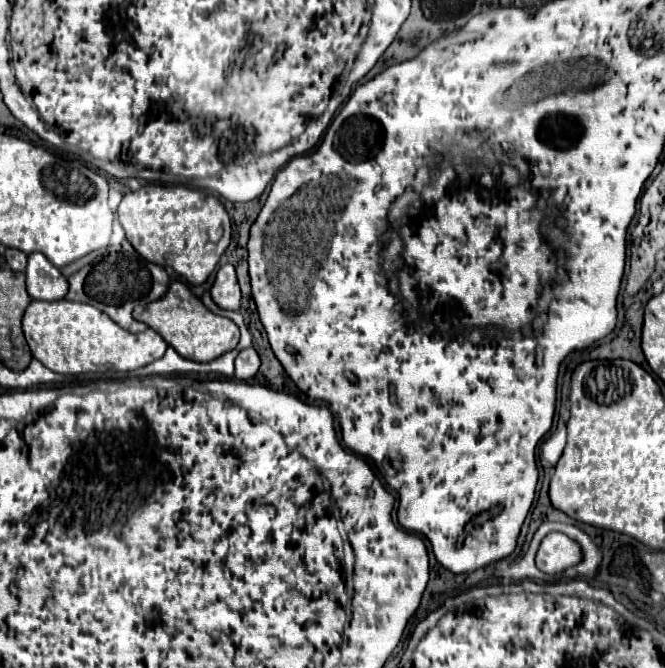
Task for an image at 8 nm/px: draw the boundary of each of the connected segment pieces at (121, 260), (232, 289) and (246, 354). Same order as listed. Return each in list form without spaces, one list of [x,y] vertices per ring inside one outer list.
[[[123,241],[117,247],[107,249],[101,253],[93,263],[85,265],[77,273],[73,273],[69,279],[69,291],[67,301],[79,301],[97,307],[99,311],[107,313],[117,325],[121,325],[127,331],[145,331],[147,325],[135,321],[131,317],[131,311],[139,303],[151,303],[159,299],[169,285],[169,275],[161,265],[155,265],[151,261],[145,261],[131,245],[129,241]]]
[[[227,263],[217,271],[215,283],[211,287],[211,297],[221,309],[231,309],[231,311],[239,309],[241,291],[239,291],[239,283],[237,283],[237,275],[235,275],[233,265]]]
[[[247,347],[243,351],[239,351],[237,359],[235,359],[235,379],[239,381],[247,381],[251,379],[259,369],[259,355],[253,347]]]

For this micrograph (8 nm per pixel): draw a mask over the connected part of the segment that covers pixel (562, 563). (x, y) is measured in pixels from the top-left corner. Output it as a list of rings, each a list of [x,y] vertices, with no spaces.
[[[549,533],[539,545],[535,561],[543,573],[557,573],[579,563],[581,557],[579,545],[571,537],[563,533]]]

